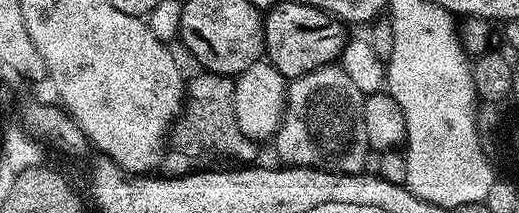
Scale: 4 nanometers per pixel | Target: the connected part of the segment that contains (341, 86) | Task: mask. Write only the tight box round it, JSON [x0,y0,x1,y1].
[275,64,370,173]

